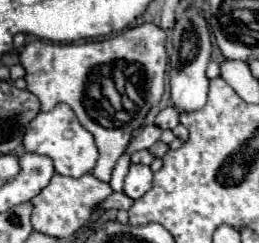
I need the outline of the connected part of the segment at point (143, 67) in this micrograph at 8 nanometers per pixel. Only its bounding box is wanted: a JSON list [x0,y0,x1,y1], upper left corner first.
[20,23,166,181]

